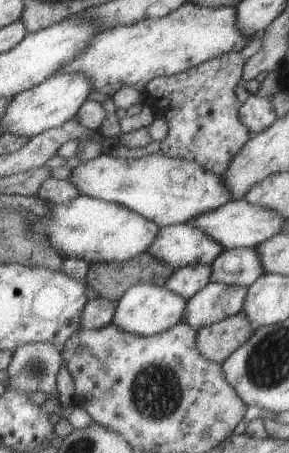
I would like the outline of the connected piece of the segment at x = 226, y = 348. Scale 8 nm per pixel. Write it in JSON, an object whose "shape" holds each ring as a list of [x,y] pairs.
{"shape":[[[244,313],[231,315],[218,323],[198,330],[196,343],[204,359],[222,364],[253,334],[253,327]]]}

